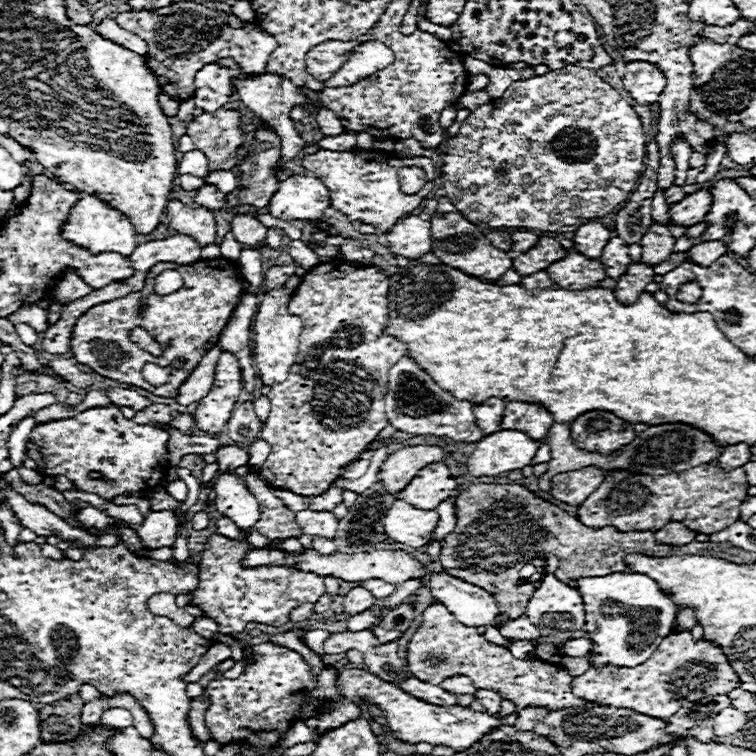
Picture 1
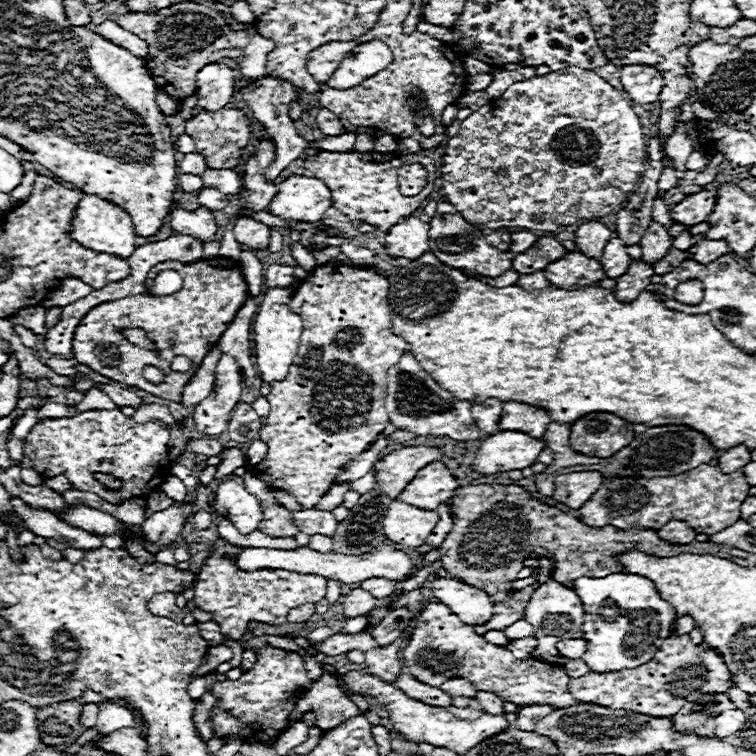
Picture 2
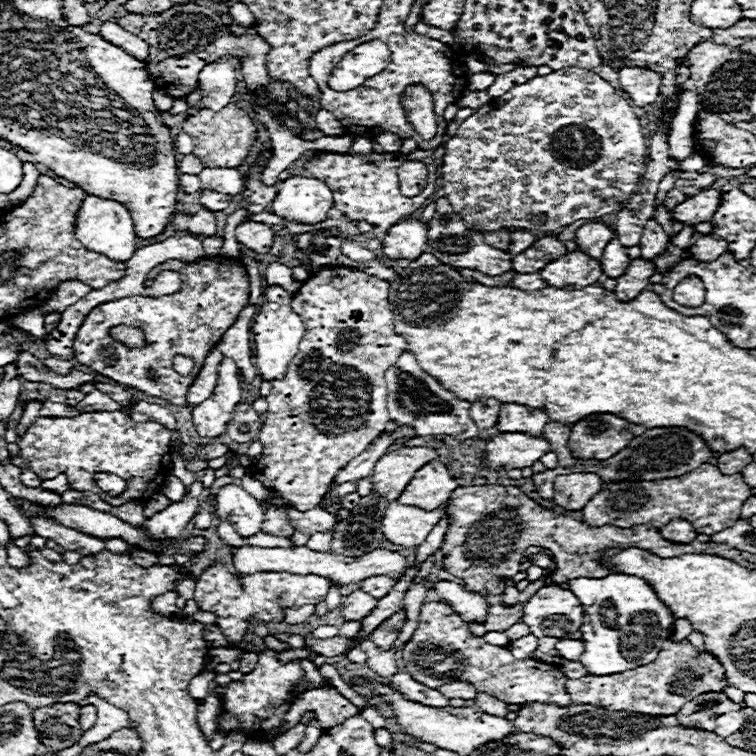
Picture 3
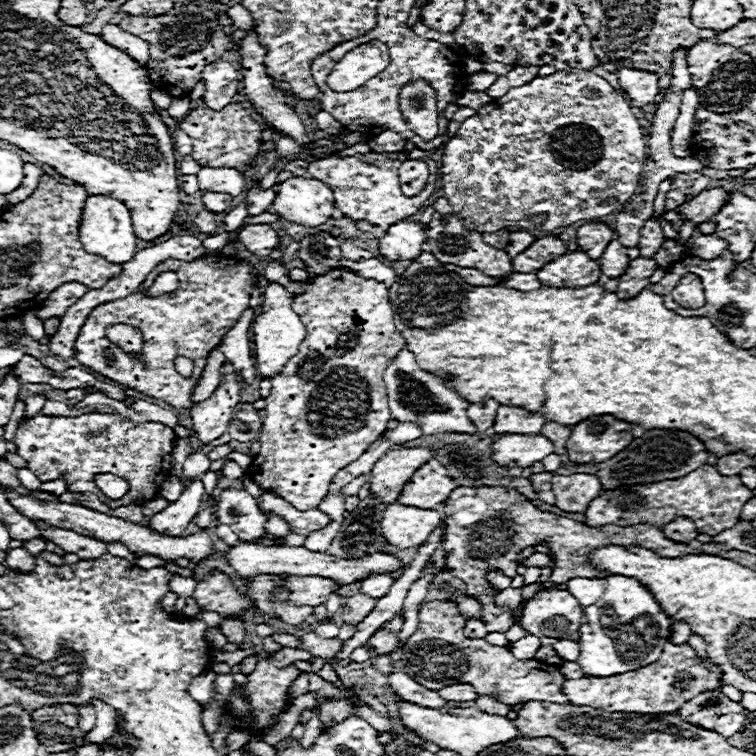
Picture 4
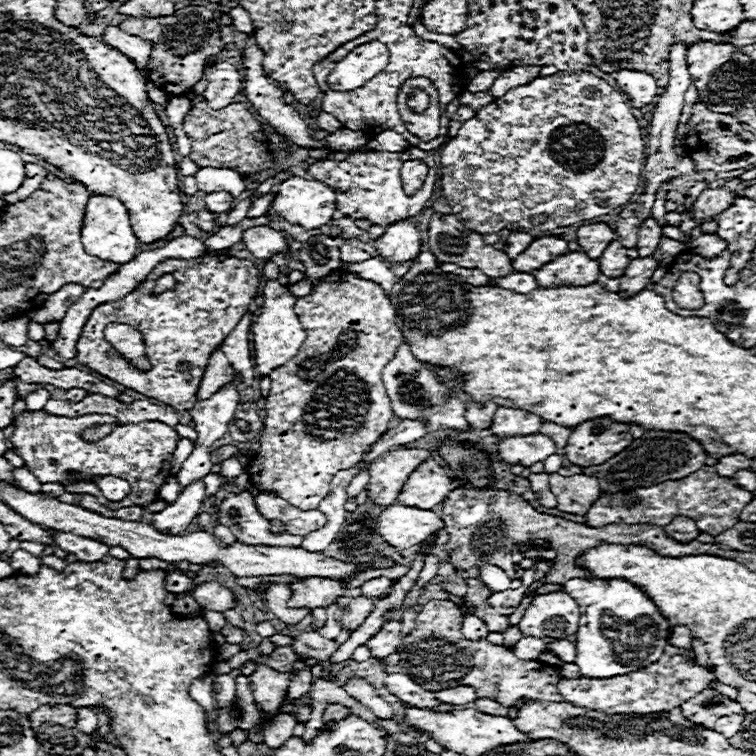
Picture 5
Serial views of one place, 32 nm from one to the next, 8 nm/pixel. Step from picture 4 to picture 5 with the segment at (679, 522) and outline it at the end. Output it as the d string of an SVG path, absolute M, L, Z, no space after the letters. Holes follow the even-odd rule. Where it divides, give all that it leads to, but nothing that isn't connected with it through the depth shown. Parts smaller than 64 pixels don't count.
M678 516L676 520L672 520L672 524L664 526L664 530L674 540L694 540L700 534L700 530L696 528L696 522L688 516Z

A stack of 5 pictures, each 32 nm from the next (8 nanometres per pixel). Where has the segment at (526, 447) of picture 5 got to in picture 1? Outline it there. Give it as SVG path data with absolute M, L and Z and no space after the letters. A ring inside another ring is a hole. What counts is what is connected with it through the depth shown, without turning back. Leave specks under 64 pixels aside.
M494 432L478 442L468 462L468 472L472 476L496 476L520 470L530 466L540 446L542 442L532 440L526 432Z

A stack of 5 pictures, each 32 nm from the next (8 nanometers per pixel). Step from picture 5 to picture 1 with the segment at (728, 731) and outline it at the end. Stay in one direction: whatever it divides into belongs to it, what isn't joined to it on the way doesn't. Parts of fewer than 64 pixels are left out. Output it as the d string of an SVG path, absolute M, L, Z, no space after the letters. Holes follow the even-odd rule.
M726 708L724 712L720 712L714 718L714 734L716 736L730 736L738 730L744 728L744 724L748 722L748 716L736 708Z

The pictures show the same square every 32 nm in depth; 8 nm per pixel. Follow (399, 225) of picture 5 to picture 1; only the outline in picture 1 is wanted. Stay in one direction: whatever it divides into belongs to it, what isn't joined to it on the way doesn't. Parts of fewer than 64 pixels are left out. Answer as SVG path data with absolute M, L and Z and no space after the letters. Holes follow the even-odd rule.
M410 214L388 230L386 242L394 256L420 258L430 252L430 220Z

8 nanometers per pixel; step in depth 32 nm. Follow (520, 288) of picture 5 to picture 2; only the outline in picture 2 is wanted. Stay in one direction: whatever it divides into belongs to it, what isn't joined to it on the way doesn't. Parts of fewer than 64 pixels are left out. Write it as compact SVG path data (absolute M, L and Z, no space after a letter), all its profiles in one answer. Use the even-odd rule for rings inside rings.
M534 272L534 274L520 274L516 286L524 288L524 290L540 290L550 286L550 282L544 278L542 272Z

